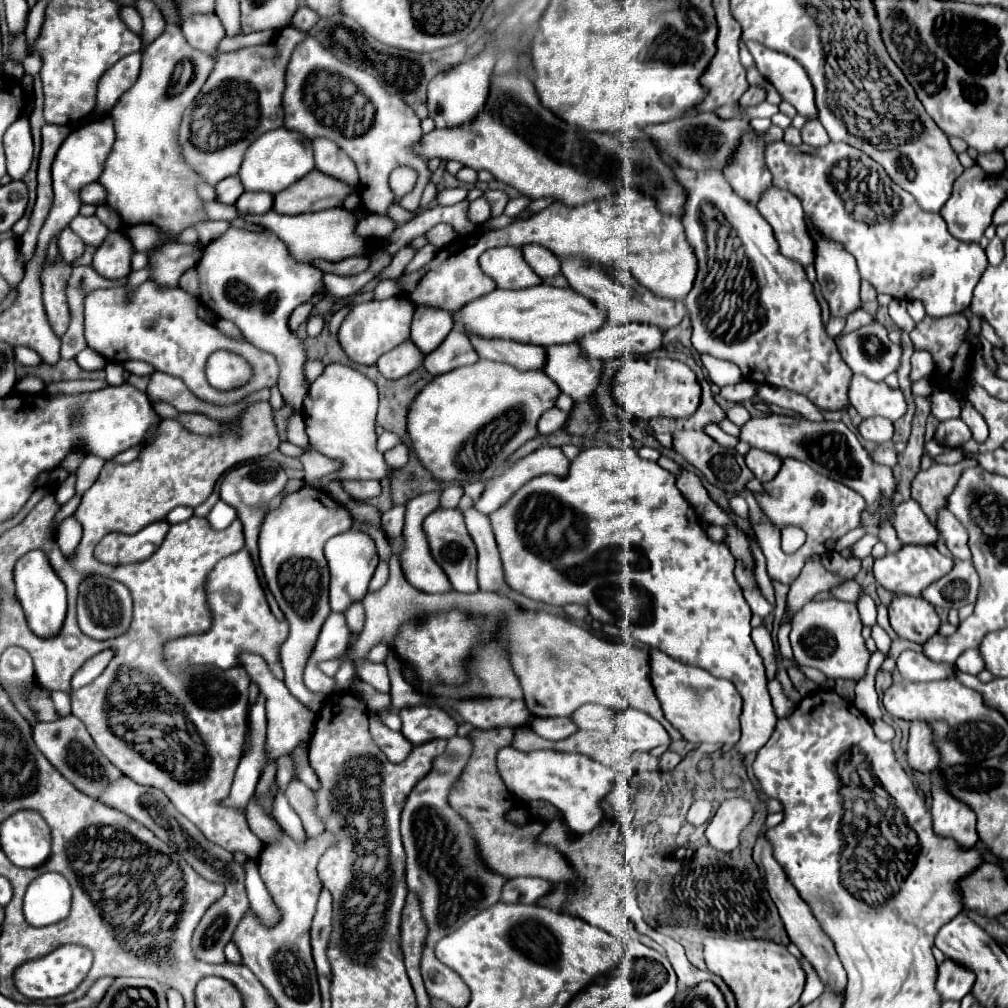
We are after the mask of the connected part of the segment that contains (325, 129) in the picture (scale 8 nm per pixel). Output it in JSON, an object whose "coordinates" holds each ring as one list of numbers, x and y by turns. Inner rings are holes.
{"coordinates":[[308,36,296,46,286,70,284,114,284,128,296,130,310,140,318,136,330,138,354,160,360,176,358,190,364,212,378,216,388,214,388,208,394,204,388,176,396,166,410,166,418,172,416,186,398,200,404,210,415,212,418,209,424,188,432,178,428,160,414,152,414,144,422,138,420,118,404,100,388,94,376,78,364,70,360,72,358,68,340,62,330,50,320,46,316,38]]}

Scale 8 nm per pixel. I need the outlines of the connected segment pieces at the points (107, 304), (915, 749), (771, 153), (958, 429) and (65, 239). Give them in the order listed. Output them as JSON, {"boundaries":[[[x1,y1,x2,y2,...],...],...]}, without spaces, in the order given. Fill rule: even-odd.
{"boundaries":[[[146,280,140,284,132,296,128,288,106,288,94,290,86,296,84,302,84,338,86,344,104,356,108,362,122,364,126,360,144,360,152,364,158,372,176,376,184,380,188,390,202,402,210,402,216,406,228,406,240,402,248,394,272,388,278,384,278,362,268,352,256,350,250,342,242,338,230,338,222,334,214,324,208,324,196,314,198,300,186,294,180,288,164,288,156,286,156,282],[216,350,232,350,244,356,256,368,256,380,250,380,246,386,232,392,214,390,204,374,206,360]],[[922,720,910,722,910,740,908,740,908,762,920,772,932,772,940,762,940,750,934,744,932,726]],[[784,140,774,142,766,148,766,166,772,172,772,182,774,186,782,190,790,190,794,196,800,198,804,212,816,222,816,226,830,238,842,242,848,252,856,258,858,270,864,280,868,280,876,292,890,294,892,298,904,298,904,300,920,300,930,318,944,318,952,314,960,314,970,306,972,300,972,290,978,284,980,276,988,268,988,260,980,244,966,244,956,240,948,228,946,222,940,214,930,214,920,210,916,200,900,188,896,182,890,180,886,170,874,162,870,156,864,152,844,144,844,142,830,142,828,146,822,148,812,148,812,146,788,146],[836,170,844,170,844,182,832,182,832,174],[868,178,876,178,880,182,878,190,858,186,860,182,868,182]],[[952,418,952,420,940,422,940,426,936,430,936,438,942,444,946,444,946,446,956,446,956,444,962,444,962,442,970,440,972,438,972,432,964,424,962,418]],[[64,228,60,232,58,248,60,248,60,256,64,262,74,262,76,258,84,254,84,242,70,228]]]}

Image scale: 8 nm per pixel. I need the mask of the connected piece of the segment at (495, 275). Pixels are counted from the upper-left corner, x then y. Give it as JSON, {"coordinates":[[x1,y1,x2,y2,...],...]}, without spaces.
{"coordinates":[[490,248,480,256,480,268,496,282,496,288,530,288,540,284,540,276,524,262,520,248]]}

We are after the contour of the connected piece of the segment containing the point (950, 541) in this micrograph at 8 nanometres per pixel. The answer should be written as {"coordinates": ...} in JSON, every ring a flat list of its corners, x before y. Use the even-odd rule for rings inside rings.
{"coordinates":[[940,510,938,514,938,526,942,530,942,536,946,538,948,550,954,554,956,560,970,560,970,548,968,548,968,530,954,518,952,512]]}

